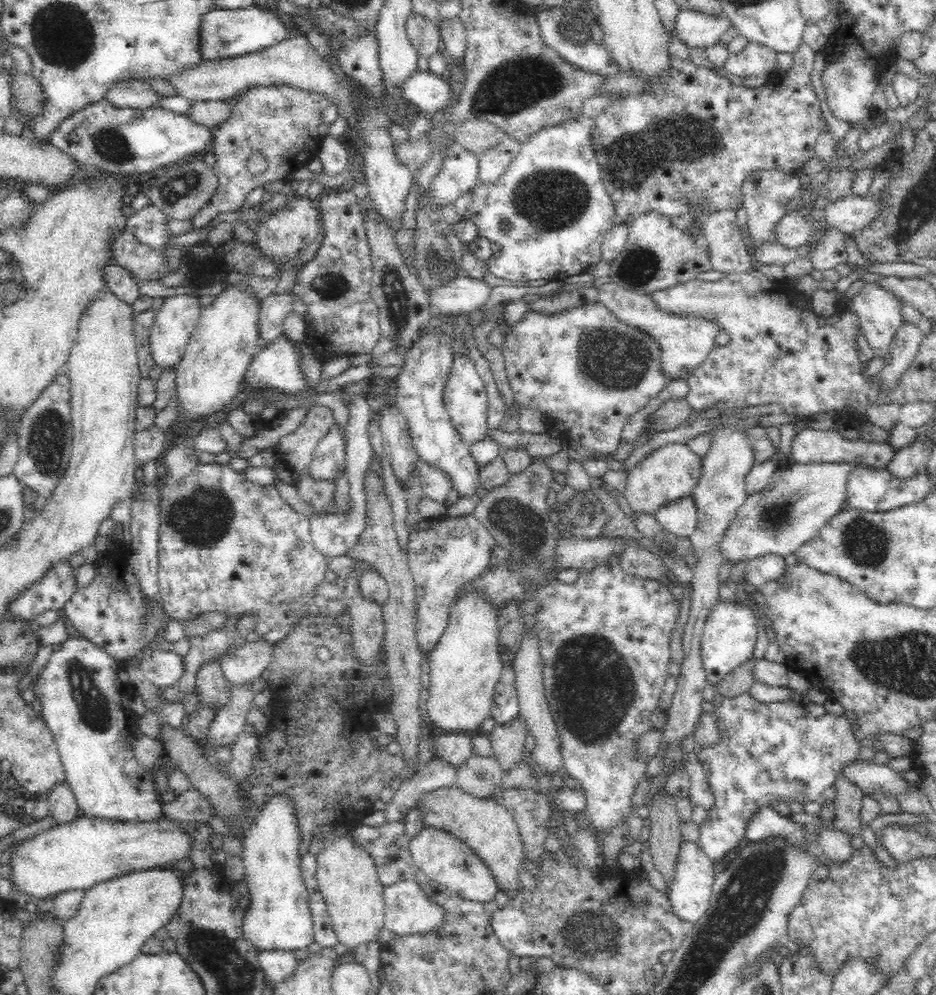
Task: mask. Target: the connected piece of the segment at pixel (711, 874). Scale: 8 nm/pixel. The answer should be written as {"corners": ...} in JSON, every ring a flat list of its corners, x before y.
{"corners":[[682,841,677,857,675,876,668,898,676,915,694,924,708,910,711,889,718,870,714,869,710,859,700,851,696,843]]}

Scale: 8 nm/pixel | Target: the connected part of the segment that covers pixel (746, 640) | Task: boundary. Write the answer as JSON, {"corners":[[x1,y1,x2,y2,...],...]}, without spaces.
{"corners":[[718,602,712,606,706,617,700,641,701,663,709,684,722,682,729,672,751,658,758,634,758,621,754,612,741,603]]}

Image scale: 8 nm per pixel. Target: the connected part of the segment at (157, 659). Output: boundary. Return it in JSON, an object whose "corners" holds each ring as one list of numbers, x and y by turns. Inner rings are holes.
{"corners":[[146,650,141,669,150,682,159,687,172,686,183,673,182,656,179,651]]}

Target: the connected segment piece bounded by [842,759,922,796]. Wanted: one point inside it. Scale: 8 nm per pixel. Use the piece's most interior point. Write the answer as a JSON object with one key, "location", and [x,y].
{"location":[869,776]}

